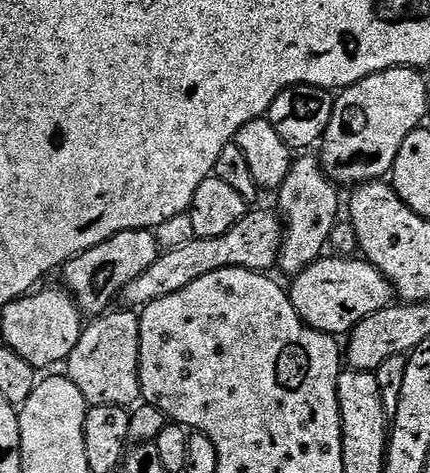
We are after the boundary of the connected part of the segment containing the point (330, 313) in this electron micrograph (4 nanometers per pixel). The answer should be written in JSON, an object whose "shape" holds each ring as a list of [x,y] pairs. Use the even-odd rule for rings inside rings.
{"shape":[[[323,256],[293,275],[288,293],[296,312],[314,330],[335,336],[349,335],[368,316],[395,301],[394,287],[371,262],[361,256]]]}

